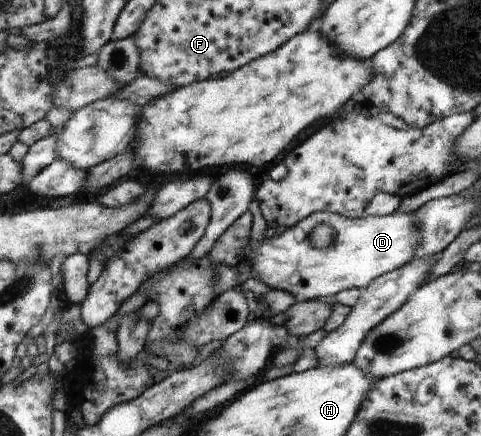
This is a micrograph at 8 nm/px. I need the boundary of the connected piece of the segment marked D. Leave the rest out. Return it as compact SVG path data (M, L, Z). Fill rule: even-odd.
M317 211L295 226L286 229L281 235L275 234L270 239L265 237L255 246L247 243L241 250L242 259L237 266L243 267L247 276L261 280L265 286L292 294L296 302L320 300L322 303L331 304L337 292L349 290L349 288L367 288L378 276L386 275L402 267L405 262L413 260L414 252L418 250L421 239L417 221L414 220L414 212L401 214L395 211L385 216L367 215L366 218L352 219L337 213ZM317 224L327 225L334 232L332 243L327 248L312 246L311 233Z

